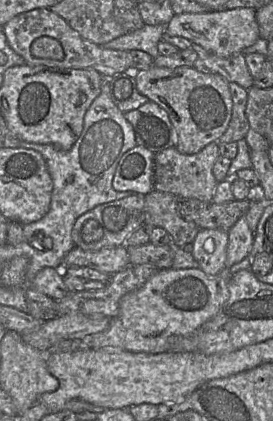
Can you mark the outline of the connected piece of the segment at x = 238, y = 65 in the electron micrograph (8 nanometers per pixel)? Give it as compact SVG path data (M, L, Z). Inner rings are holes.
M243 53L230 57L219 57L210 54L206 58L198 58L193 67L202 73L219 74L229 83L235 82L245 89L249 89L254 84L254 78L250 74Z

